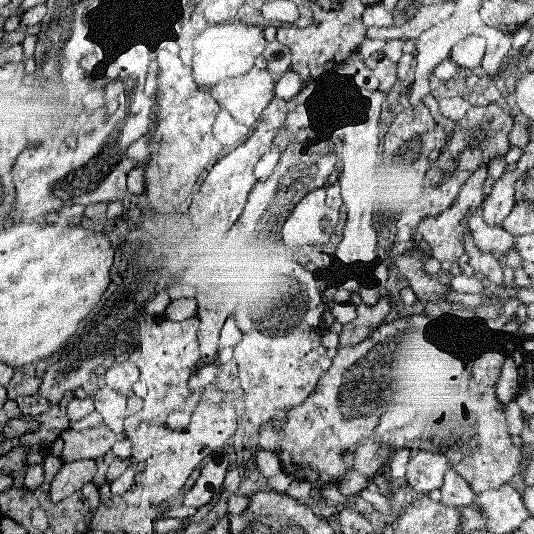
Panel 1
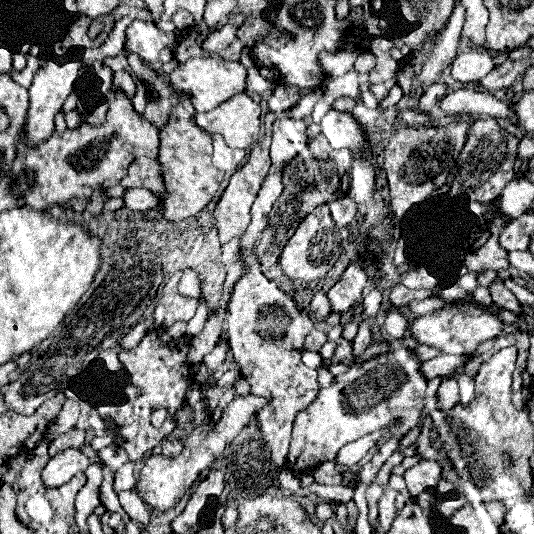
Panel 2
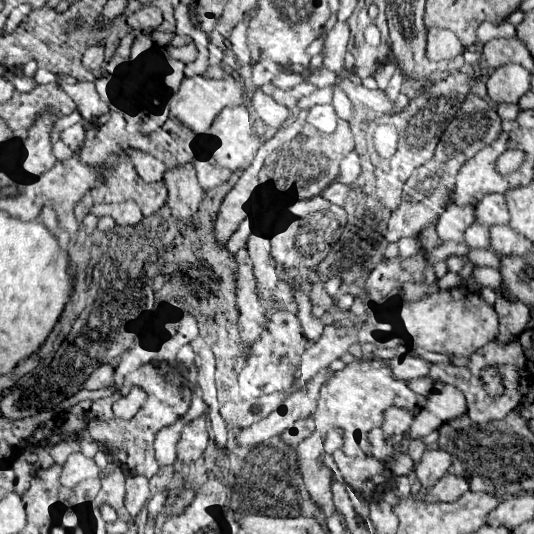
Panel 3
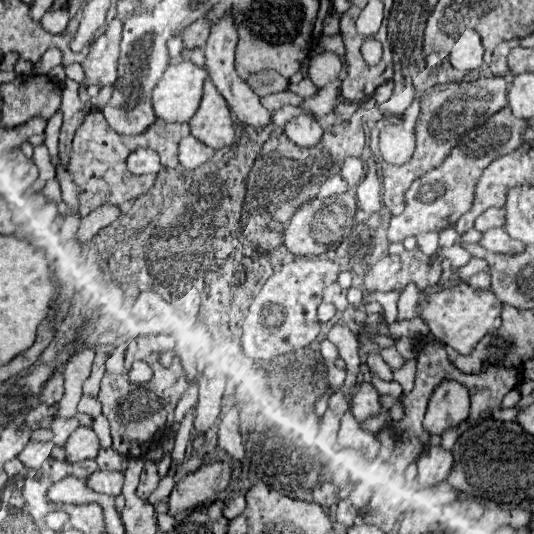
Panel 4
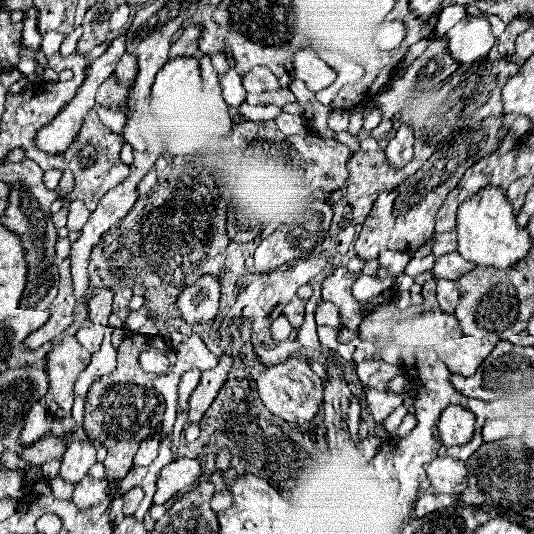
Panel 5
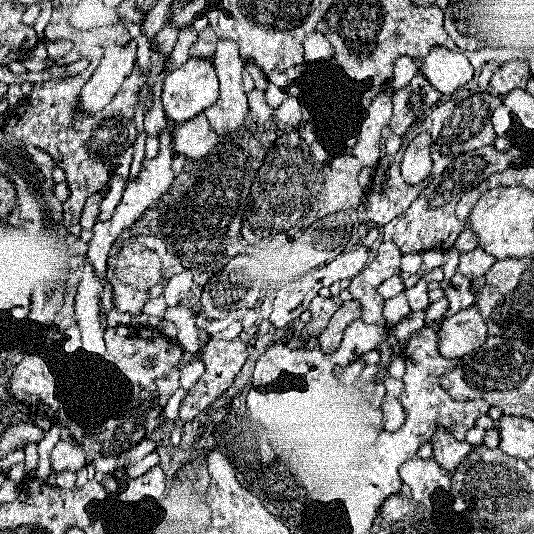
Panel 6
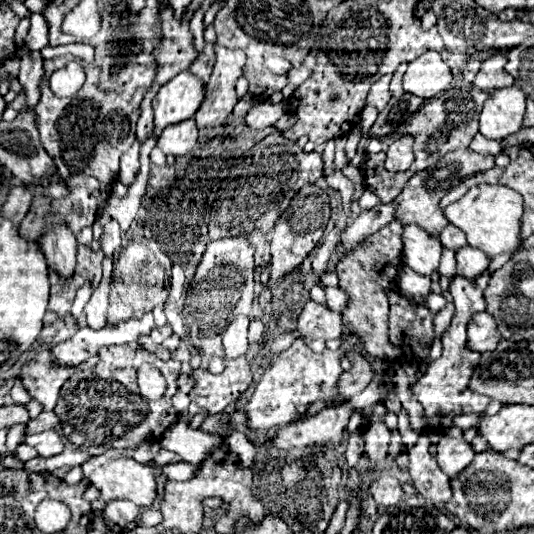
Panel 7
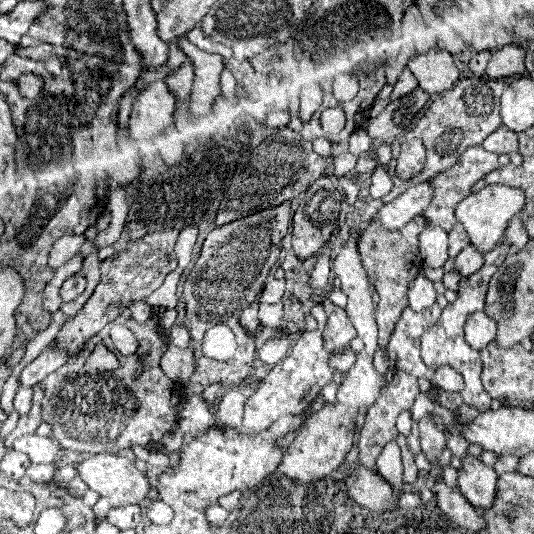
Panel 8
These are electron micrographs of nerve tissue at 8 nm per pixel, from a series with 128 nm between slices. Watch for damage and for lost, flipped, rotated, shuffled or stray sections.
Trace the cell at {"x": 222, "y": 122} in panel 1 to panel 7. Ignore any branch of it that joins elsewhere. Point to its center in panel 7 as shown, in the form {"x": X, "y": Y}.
{"x": 182, "y": 138}

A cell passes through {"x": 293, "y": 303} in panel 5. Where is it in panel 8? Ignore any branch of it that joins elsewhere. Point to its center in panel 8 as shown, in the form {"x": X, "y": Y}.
{"x": 341, "y": 330}

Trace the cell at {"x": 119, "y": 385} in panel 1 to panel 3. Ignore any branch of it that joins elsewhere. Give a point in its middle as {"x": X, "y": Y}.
{"x": 102, "y": 377}

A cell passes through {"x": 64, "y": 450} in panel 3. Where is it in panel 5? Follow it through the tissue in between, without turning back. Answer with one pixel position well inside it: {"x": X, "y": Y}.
{"x": 49, "y": 447}

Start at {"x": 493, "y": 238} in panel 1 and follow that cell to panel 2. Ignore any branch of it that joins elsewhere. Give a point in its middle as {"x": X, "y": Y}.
{"x": 469, "y": 281}

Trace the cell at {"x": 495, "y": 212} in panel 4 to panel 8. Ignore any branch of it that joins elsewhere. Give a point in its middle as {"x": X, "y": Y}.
{"x": 458, "y": 239}

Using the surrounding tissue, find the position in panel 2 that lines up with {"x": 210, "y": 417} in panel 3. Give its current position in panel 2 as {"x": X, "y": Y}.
{"x": 204, "y": 394}

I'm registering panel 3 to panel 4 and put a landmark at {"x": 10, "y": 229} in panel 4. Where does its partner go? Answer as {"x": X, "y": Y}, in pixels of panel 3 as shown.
{"x": 21, "y": 215}

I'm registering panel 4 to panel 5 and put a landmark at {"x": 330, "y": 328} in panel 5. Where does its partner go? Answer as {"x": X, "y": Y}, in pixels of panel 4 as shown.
{"x": 375, "y": 312}

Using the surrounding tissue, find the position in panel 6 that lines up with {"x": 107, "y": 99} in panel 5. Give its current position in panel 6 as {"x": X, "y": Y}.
{"x": 130, "y": 88}

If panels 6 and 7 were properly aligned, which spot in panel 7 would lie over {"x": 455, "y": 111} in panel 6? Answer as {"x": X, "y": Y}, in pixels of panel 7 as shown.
{"x": 443, "y": 112}

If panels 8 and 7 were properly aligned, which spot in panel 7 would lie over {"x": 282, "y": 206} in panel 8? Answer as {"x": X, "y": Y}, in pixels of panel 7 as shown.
{"x": 263, "y": 216}

